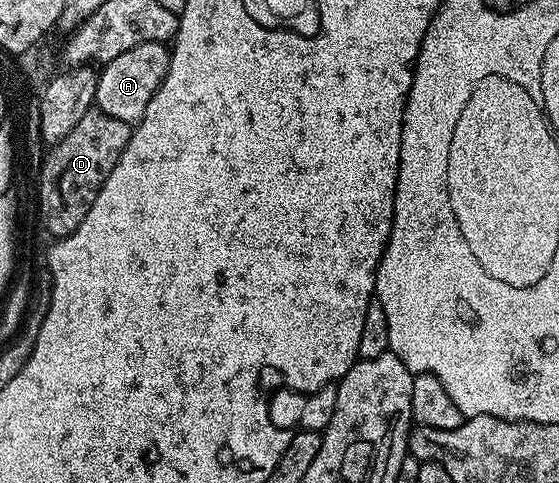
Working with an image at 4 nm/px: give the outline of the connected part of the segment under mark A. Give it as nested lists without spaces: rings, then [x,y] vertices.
[[[142,43],[133,45],[133,49],[128,49],[126,53],[121,53],[121,57],[113,57],[113,61],[102,64],[97,81],[97,93],[95,94],[95,107],[104,111],[109,117],[117,117],[117,121],[125,121],[132,125],[137,125],[145,117],[145,111],[149,109],[149,101],[153,101],[153,93],[169,73],[169,61],[171,53],[167,43]]]

